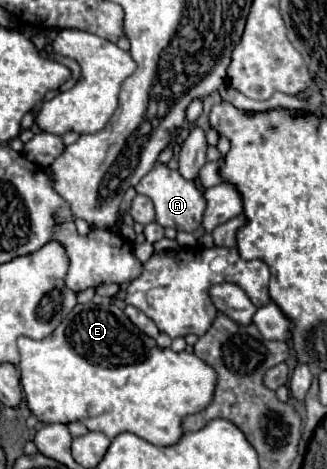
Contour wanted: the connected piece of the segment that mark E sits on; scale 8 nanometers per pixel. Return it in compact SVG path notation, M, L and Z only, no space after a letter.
M114 303L76 305L66 319L42 341L18 337L20 385L30 413L42 423L80 421L90 431L100 431L114 439L128 431L152 445L174 445L182 437L180 421L188 413L198 413L214 395L214 369L192 353L160 349L152 337L142 333Z

